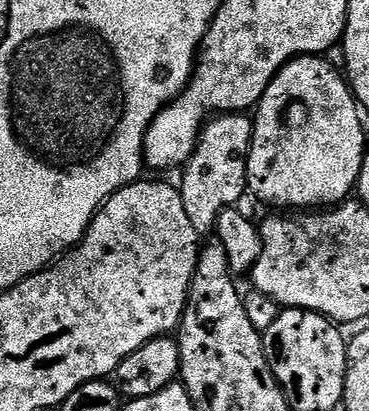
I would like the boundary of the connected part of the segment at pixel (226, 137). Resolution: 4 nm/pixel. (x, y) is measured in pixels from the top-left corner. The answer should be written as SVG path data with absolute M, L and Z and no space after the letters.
M238 112L211 117L200 129L194 154L183 165L184 177L178 180L182 206L186 206L186 215L201 238L215 233L221 214L248 192L248 155L252 149L253 123L251 115Z

